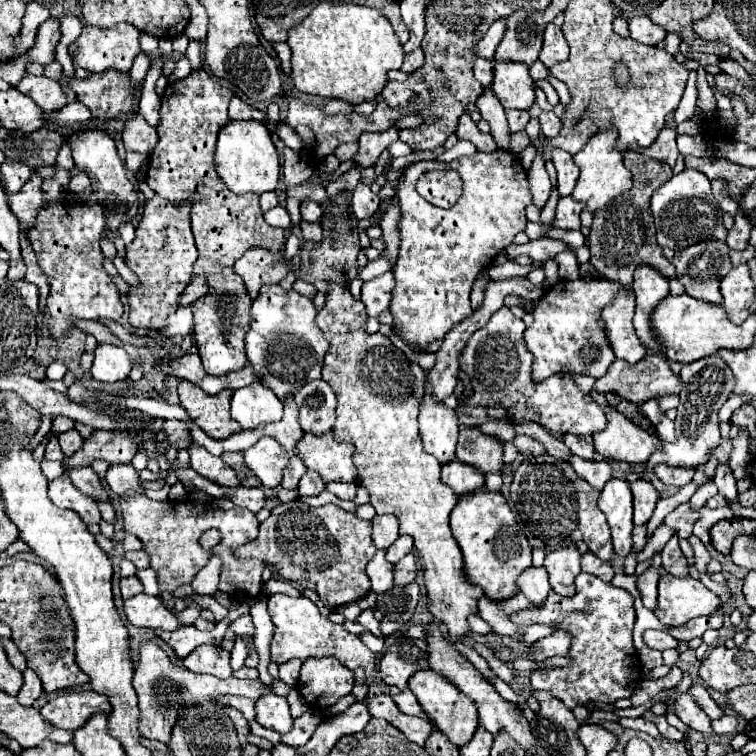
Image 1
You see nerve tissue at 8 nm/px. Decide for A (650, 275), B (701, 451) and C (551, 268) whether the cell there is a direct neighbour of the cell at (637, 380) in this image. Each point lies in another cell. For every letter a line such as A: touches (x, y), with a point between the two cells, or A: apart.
A: touches (655, 353)
B: touches (682, 383)
C: apart

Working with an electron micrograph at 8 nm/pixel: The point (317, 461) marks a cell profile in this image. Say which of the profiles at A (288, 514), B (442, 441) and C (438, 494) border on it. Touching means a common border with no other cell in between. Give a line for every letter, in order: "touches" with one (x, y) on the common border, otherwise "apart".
A: apart
B: apart
C: touches (352, 454)

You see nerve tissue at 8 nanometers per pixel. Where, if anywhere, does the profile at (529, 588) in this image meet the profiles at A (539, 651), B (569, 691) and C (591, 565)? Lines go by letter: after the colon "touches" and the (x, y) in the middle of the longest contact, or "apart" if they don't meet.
A: apart
B: touches (543, 601)
C: apart

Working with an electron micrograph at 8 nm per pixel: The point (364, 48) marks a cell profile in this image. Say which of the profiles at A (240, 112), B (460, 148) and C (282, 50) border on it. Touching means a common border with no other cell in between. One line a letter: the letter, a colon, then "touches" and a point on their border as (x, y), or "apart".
A: apart
B: apart
C: touches (290, 57)

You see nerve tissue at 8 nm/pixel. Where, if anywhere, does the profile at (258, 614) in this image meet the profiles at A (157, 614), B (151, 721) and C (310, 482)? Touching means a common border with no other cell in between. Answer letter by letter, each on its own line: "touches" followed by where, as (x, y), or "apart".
A: apart
B: touches (264, 681)
C: apart

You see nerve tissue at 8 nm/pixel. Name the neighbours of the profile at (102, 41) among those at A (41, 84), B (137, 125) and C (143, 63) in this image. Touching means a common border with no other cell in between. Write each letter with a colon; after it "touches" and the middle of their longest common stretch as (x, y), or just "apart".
A: apart
B: apart
C: touches (133, 60)

